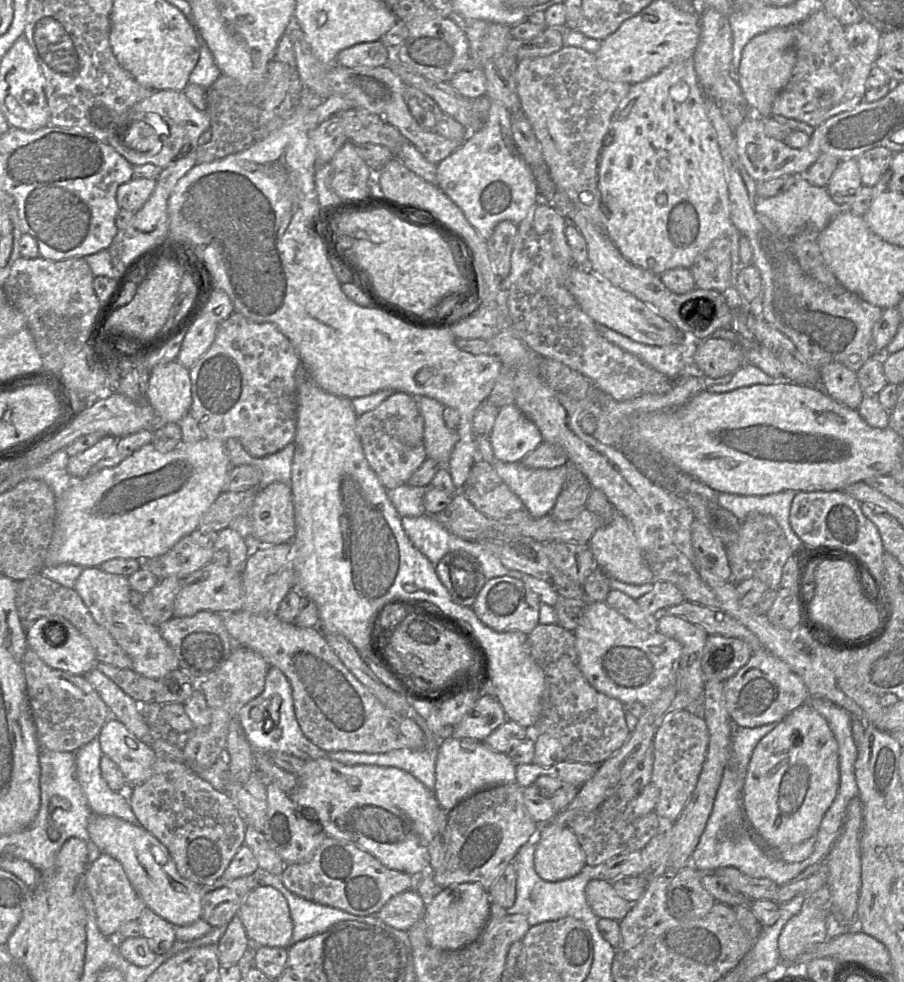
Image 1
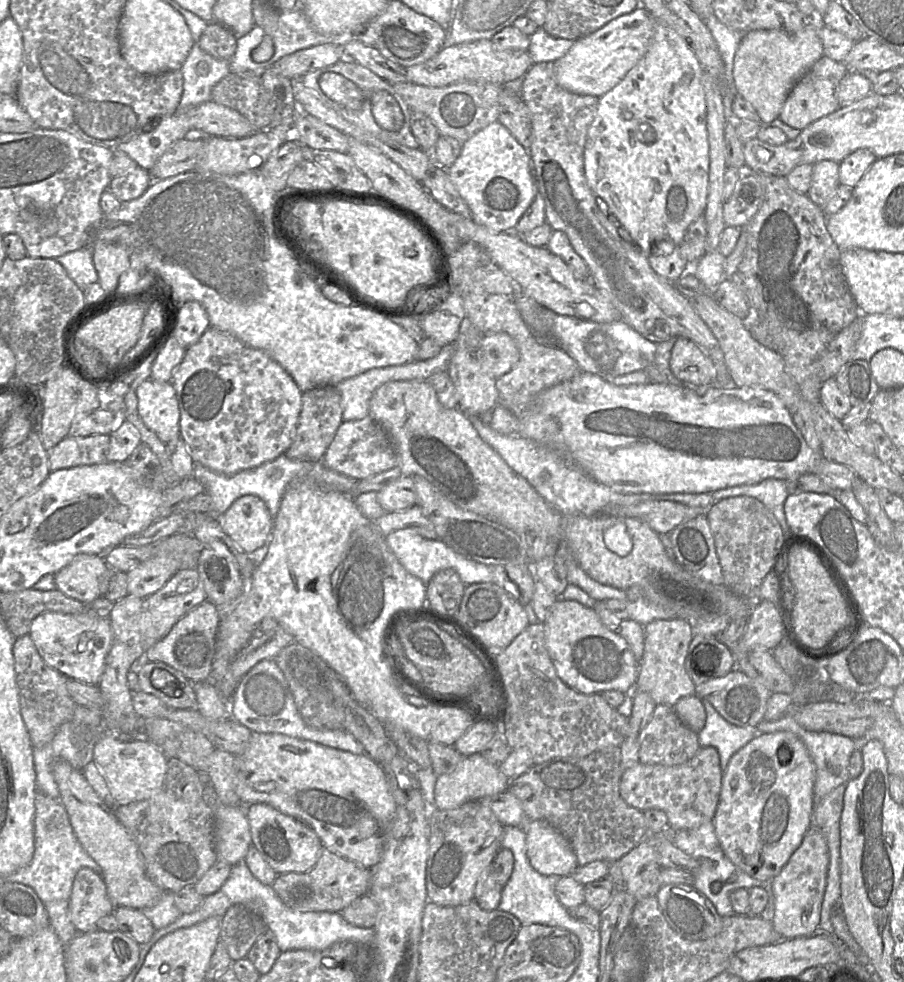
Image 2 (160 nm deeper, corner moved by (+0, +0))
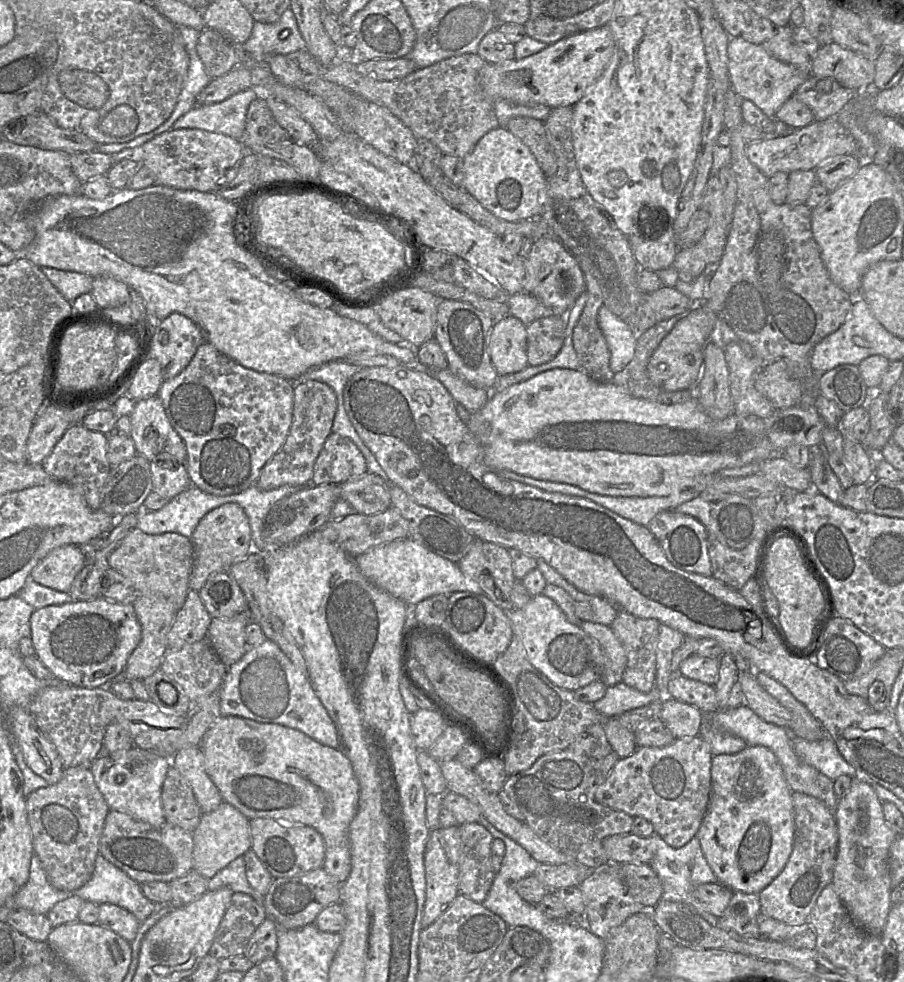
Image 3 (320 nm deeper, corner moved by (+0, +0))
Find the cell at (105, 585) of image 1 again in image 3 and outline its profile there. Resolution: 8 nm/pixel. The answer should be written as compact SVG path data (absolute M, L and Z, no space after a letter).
M61 546L52 550L34 567L30 578L40 585L68 593L87 561L79 546Z

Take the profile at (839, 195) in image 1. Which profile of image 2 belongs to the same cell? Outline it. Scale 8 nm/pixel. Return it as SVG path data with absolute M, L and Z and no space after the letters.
M823 160L813 165L813 172L807 196L818 206L824 206L839 187L839 163Z

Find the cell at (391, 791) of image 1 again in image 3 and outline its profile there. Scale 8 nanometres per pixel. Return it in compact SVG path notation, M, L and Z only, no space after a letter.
M224 715L209 727L199 746L204 754L206 772L223 801L233 805L249 820L269 817L289 824L314 827L325 841L326 853L322 867L341 884L348 878L351 870L348 833L358 810L360 785L350 759L341 748L324 745L297 729L281 724Z

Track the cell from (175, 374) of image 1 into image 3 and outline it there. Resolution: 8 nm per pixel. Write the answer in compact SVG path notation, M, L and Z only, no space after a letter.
M158 395L136 400L130 420L137 454L153 461L157 454L167 453L186 466L185 443L168 420Z

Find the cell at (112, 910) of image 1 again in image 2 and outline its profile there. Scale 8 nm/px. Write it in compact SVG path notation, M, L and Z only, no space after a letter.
M90 868L78 870L68 901L70 918L78 933L89 933L96 930L98 920L103 916L112 914L115 908L107 895L102 874Z

